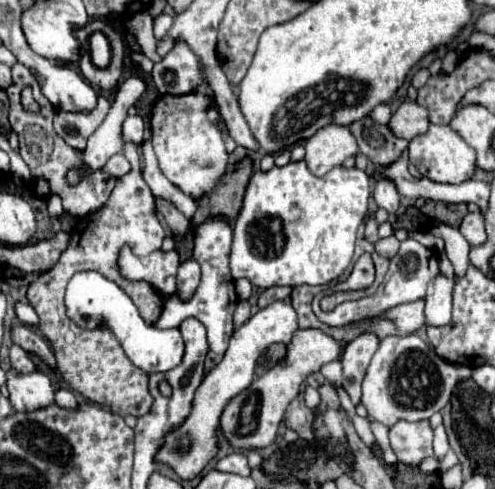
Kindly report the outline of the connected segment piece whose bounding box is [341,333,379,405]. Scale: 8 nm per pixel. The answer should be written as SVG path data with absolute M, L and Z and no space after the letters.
M363 333L355 341L351 341L341 359L343 363L343 389L349 393L351 401L359 405L361 401L361 381L365 377L367 365L375 349L379 347L379 339L373 333Z

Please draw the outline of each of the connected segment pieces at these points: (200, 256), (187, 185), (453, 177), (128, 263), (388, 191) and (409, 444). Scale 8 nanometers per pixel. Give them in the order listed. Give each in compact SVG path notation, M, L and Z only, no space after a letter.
M209 217L195 233L193 257L201 265L201 283L189 301L181 301L177 295L169 297L163 305L163 313L155 327L175 329L175 321L185 321L189 317L199 319L207 329L209 351L205 357L205 373L211 371L225 355L229 339L233 335L233 311L237 307L235 283L229 271L229 251L231 251L231 225L223 217Z
M203 81L195 93L159 97L151 111L151 141L159 169L173 185L193 199L203 197L203 193L211 193L215 181L223 177L229 165L219 117L215 95L211 93L207 81Z
M429 125L427 133L409 141L409 163L415 165L423 177L437 183L463 183L475 173L475 151L449 127Z
M123 247L119 251L119 273L129 281L147 281L153 289L157 289L163 295L175 293L175 275L179 267L179 255L177 251L153 251L147 257L137 257L129 247Z
M383 179L375 185L373 199L375 199L377 207L383 207L387 213L395 213L399 207L399 193L397 193L395 185L387 179Z
M399 421L389 429L389 439L393 451L397 453L397 459L405 465L417 467L425 457L433 455L433 429L429 427L429 421Z

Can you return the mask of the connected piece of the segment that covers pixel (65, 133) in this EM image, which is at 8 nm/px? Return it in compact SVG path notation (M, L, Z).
M99 97L99 103L91 113L57 111L57 115L55 115L55 131L67 145L71 145L77 151L83 151L87 139L103 123L109 107L111 107L111 103L105 97Z

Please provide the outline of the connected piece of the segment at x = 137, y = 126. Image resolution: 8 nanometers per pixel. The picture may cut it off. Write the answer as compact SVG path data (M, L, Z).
M139 115L135 117L127 117L123 121L123 129L121 129L121 137L123 137L123 143L135 143L135 145L141 145L143 141L143 119Z

